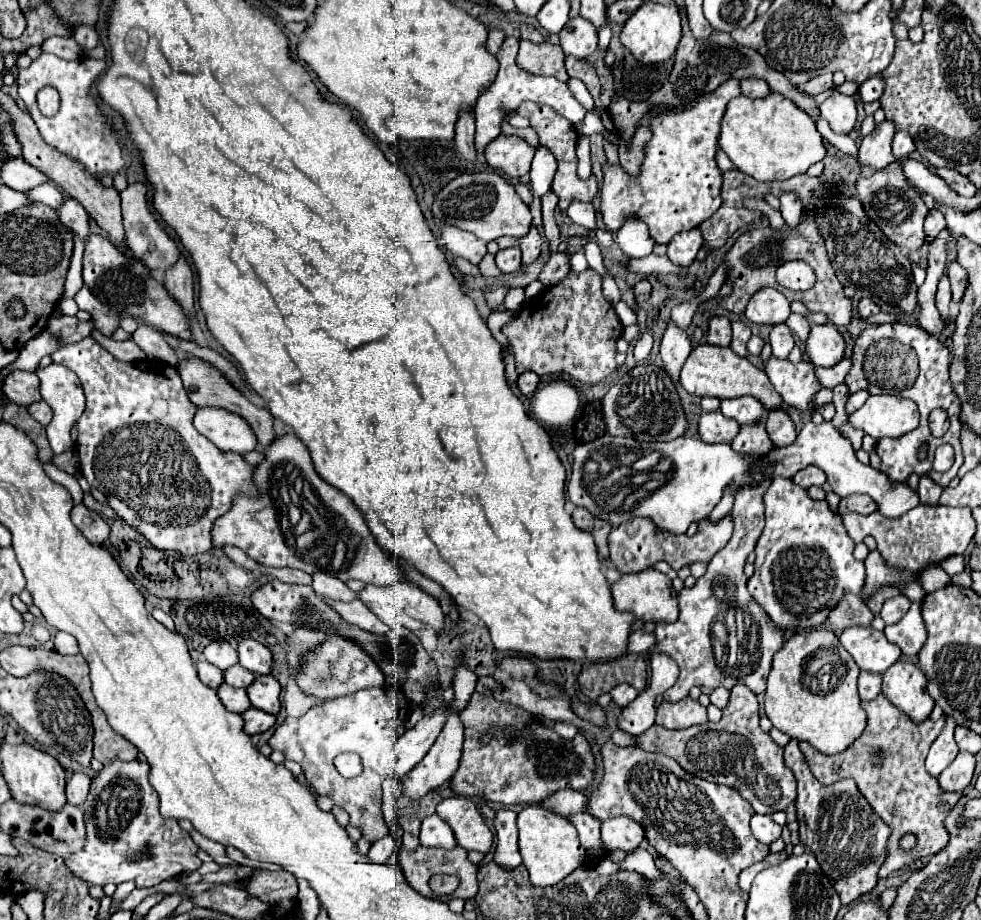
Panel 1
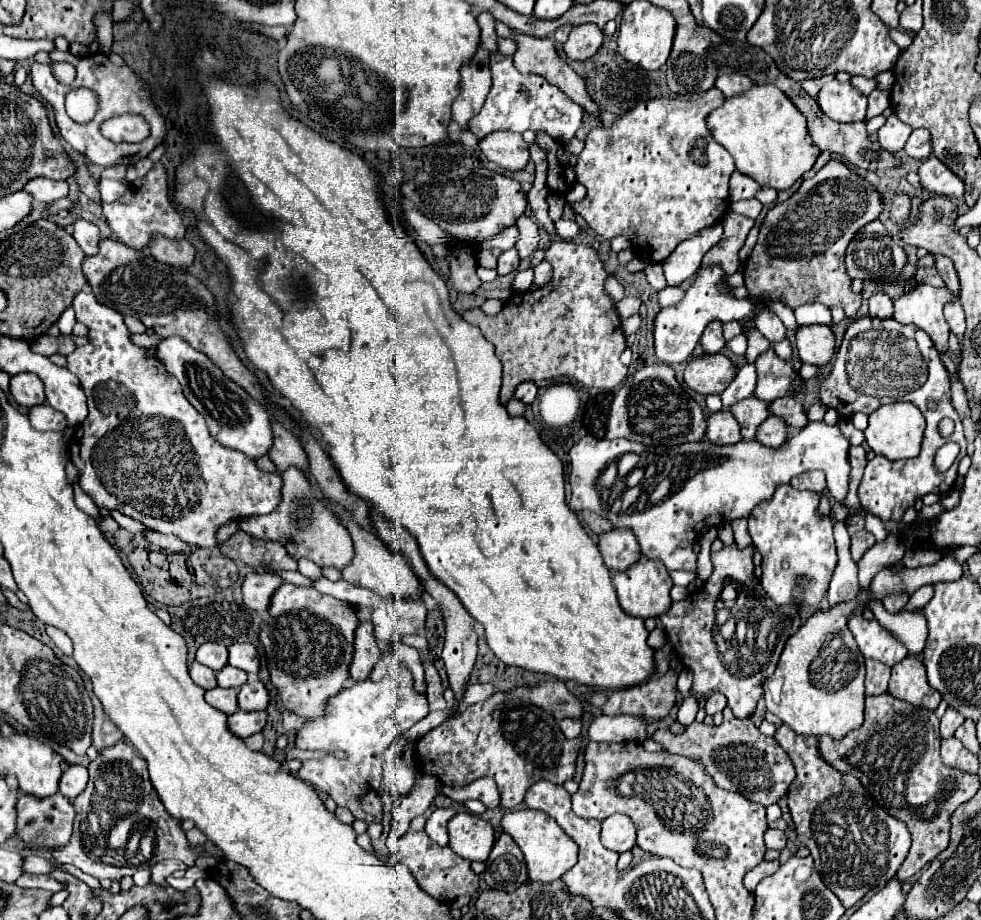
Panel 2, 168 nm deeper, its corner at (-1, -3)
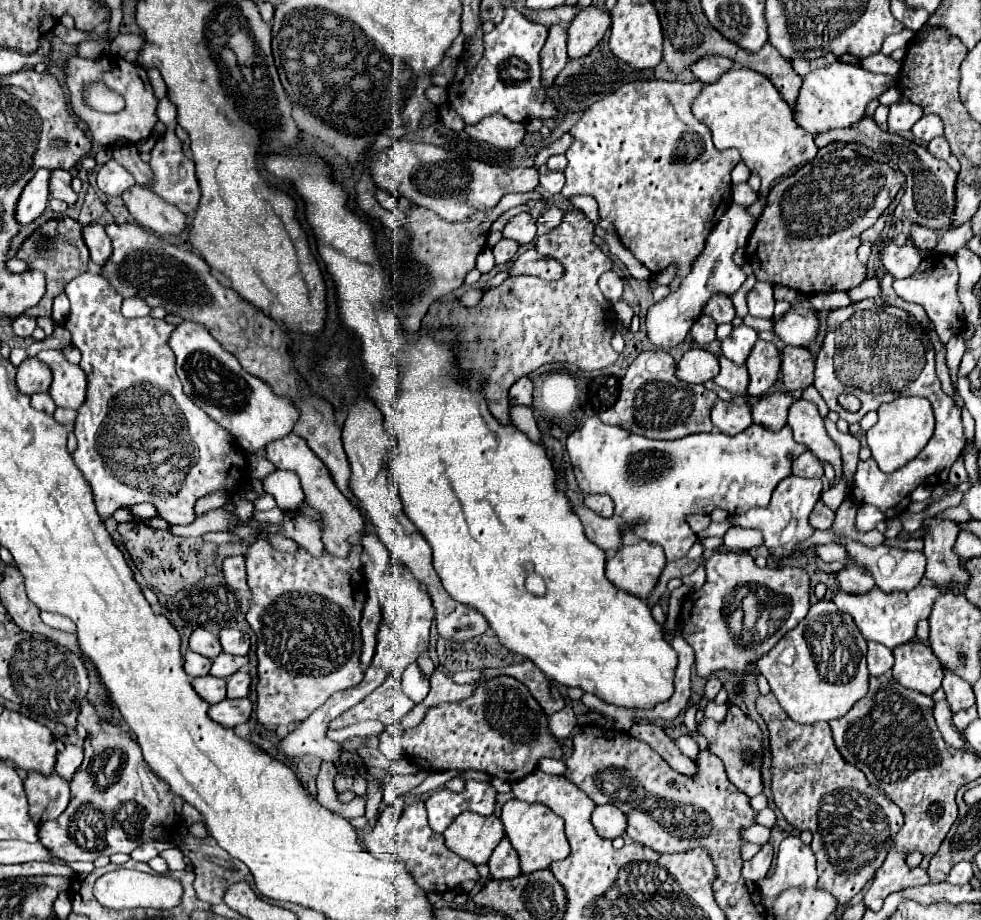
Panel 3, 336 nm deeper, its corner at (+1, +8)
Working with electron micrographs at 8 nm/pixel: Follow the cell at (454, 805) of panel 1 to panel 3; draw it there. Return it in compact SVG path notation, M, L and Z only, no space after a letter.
M470 811L460 813L444 831L444 841L448 849L474 865L488 863L492 849L496 849L502 837L504 825L498 817L480 817L478 813Z

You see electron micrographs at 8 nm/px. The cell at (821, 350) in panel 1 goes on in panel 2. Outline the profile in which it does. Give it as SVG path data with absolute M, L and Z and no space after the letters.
M800 326L796 332L796 350L800 360L814 366L826 366L836 354L836 338L830 326Z

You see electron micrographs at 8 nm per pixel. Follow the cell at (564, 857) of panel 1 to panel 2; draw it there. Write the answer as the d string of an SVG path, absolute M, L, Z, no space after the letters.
M514 810L502 818L502 828L508 832L524 854L528 868L528 880L532 882L554 882L562 878L578 862L578 846L566 836L560 824L542 810Z

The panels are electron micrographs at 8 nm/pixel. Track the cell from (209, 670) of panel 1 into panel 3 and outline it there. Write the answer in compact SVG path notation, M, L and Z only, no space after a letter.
M186 651L184 653L184 671L190 677L198 677L198 675L208 675L210 673L210 659L202 657L194 651Z

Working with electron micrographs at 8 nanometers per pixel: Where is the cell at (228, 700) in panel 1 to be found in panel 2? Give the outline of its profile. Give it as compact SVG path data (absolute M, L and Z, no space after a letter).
M234 688L208 690L206 702L224 714L234 714L238 710L238 690L234 690Z

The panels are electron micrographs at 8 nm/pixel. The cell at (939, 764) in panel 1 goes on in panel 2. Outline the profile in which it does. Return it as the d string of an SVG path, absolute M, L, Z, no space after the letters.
M948 708L946 714L944 714L942 720L940 720L940 736L942 736L942 738L950 738L950 736L954 736L956 728L958 728L962 722L964 722L964 716L958 714L956 710Z

